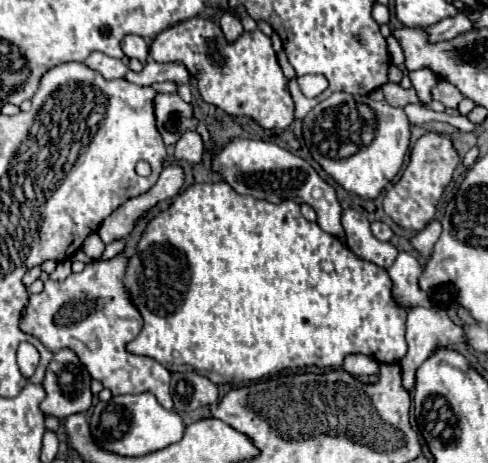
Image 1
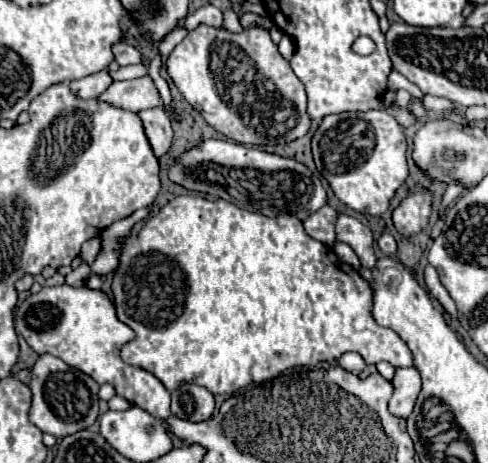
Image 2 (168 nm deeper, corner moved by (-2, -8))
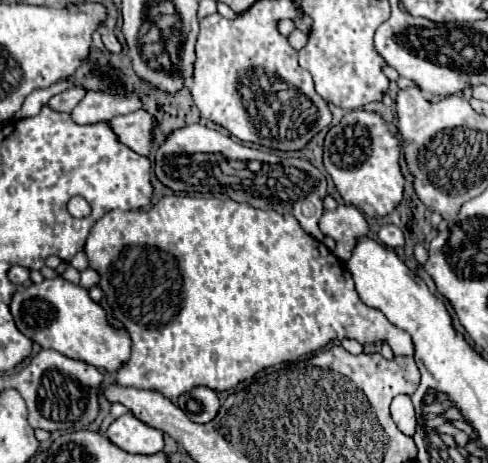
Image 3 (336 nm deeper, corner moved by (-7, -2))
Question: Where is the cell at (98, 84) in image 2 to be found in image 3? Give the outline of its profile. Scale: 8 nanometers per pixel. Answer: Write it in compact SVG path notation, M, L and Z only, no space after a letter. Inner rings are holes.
M69 88L69 90L61 92L61 94L55 94L47 104L55 112L71 112L83 96L85 96L83 88Z

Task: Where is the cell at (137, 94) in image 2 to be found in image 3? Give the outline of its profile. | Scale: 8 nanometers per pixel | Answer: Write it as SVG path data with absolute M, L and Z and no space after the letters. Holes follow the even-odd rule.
M87 92L85 98L71 110L71 118L75 124L95 124L109 122L115 116L129 114L141 108L141 102L135 94L111 96L103 92Z

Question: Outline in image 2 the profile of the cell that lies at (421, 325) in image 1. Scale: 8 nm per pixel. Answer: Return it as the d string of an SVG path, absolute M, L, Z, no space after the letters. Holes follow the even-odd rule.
M414 366L408 368L408 370L398 368L396 376L392 380L392 386L394 386L394 394L390 398L390 406L388 408L390 408L390 412L394 416L408 418L412 408L414 408L414 404L416 404L420 386L422 386L418 370Z

